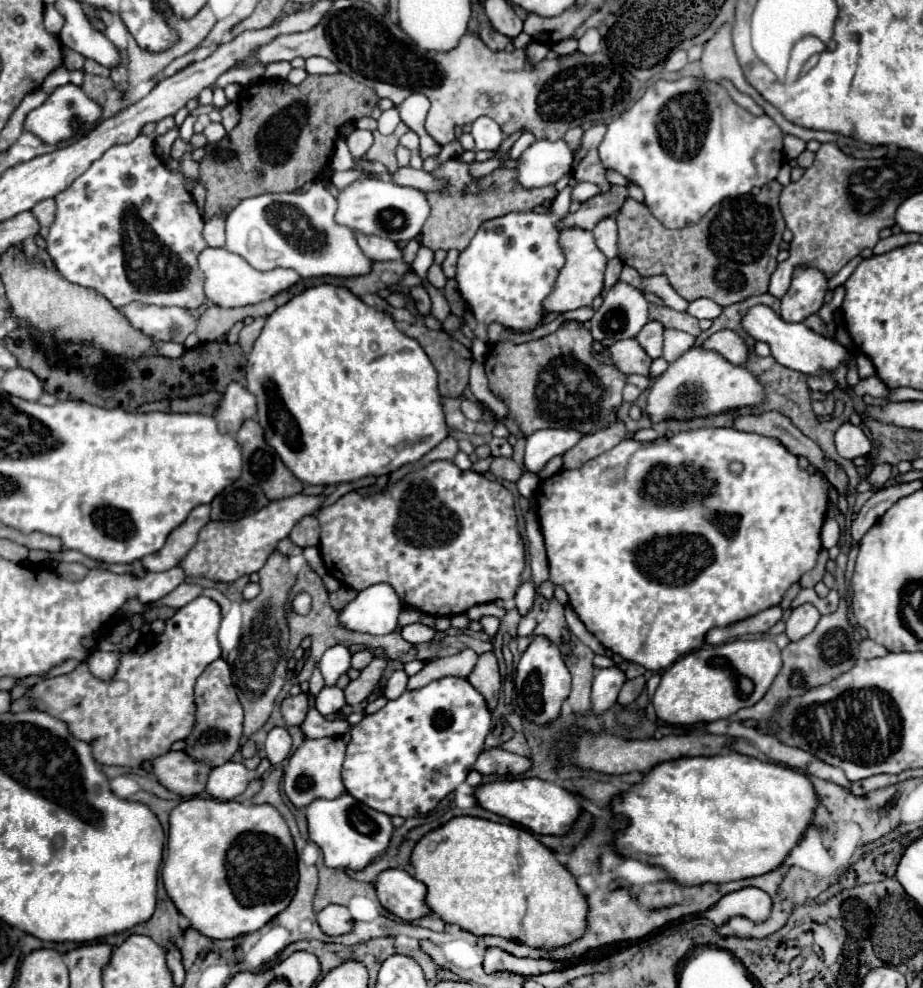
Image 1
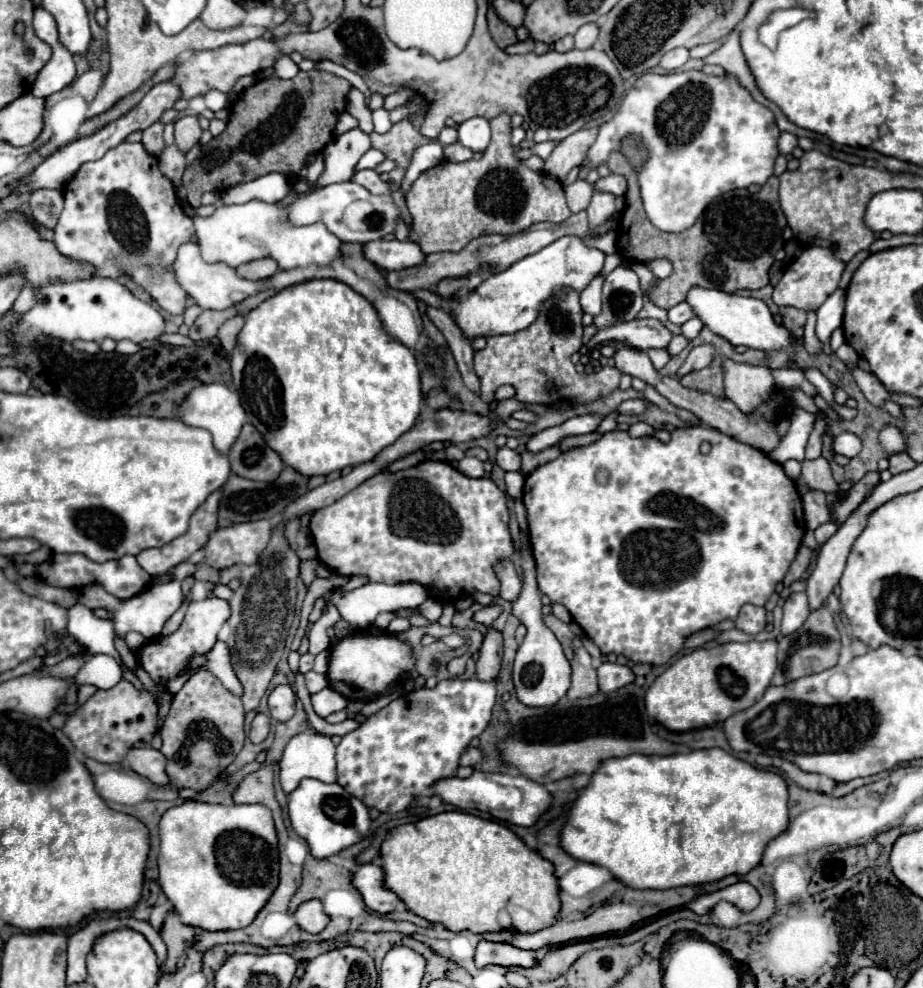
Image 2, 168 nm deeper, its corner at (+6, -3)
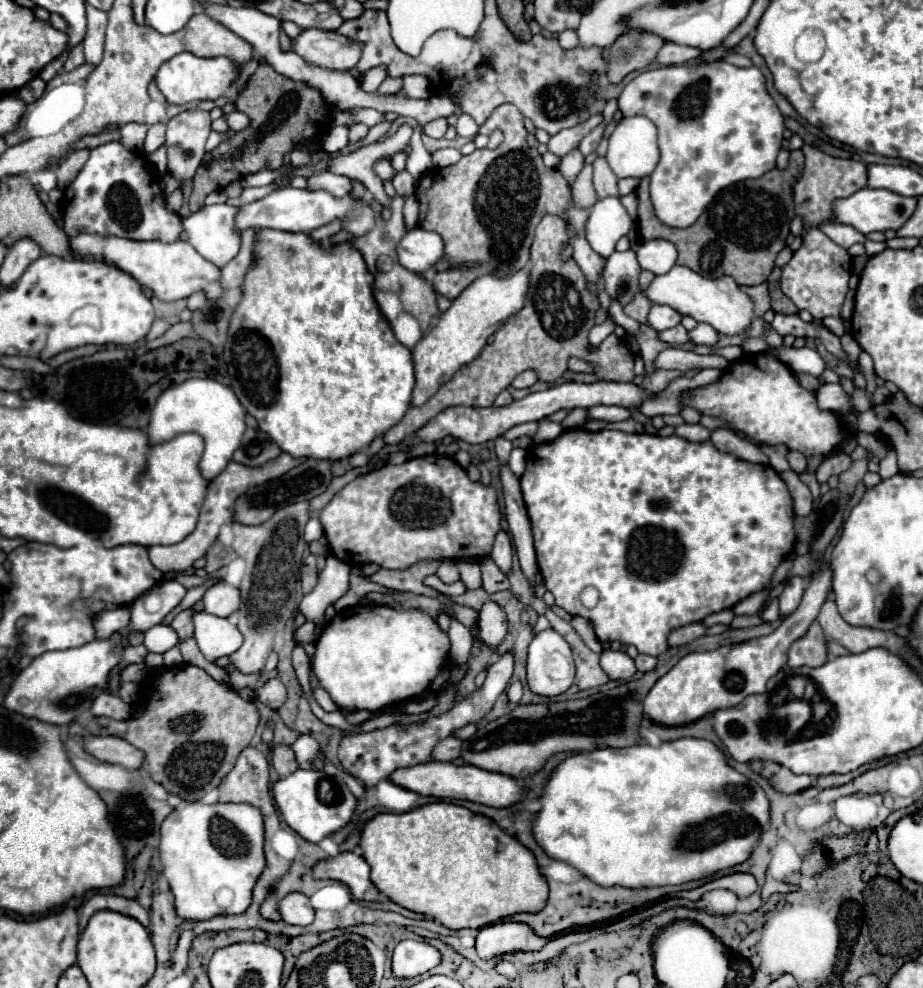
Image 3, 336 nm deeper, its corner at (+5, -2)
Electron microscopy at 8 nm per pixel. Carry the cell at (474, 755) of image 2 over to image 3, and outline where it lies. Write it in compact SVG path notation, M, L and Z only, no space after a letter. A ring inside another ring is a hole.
M449 736L441 740L441 744L437 744L437 748L433 750L433 758L441 762L453 762L455 758L461 756L461 748L463 748L463 740Z

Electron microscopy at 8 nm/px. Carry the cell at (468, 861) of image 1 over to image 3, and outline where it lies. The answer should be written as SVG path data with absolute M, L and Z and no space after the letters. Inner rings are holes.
M433 802L433 804L427 804L423 808L405 812L405 814L379 814L379 816L375 816L373 820L369 820L365 824L365 830L363 830L363 836L361 836L361 850L363 850L363 858L371 866L373 884L385 896L389 896L395 904L399 904L399 906L403 906L407 910L419 912L423 916L429 916L429 918L433 918L433 920L437 920L443 926L453 928L453 930L459 930L459 928L483 928L483 926L495 924L495 922L499 922L503 918L509 918L513 914L521 914L521 912L537 914L537 912L541 912L545 908L547 898L549 898L549 886L547 886L547 880L543 878L543 874L541 874L541 870L537 866L535 854L529 848L525 848L517 838L513 838L505 830L501 830L491 818L481 816L481 814L473 814L471 810L467 810L465 806L459 806L459 804Z

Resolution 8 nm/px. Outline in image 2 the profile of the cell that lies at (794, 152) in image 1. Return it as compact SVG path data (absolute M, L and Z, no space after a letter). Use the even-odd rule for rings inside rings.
M782 132L778 139L778 149L782 155L792 153L792 149L796 147L796 137L792 133Z

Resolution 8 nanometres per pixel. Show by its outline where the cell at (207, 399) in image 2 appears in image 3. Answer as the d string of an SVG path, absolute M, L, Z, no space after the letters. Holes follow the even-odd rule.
M213 378L185 380L179 386L167 388L157 398L147 426L147 436L151 444L159 444L185 432L197 432L205 438L205 452L199 466L203 476L213 480L229 464L233 452L241 444L241 436L245 432L245 408L229 386L223 386Z

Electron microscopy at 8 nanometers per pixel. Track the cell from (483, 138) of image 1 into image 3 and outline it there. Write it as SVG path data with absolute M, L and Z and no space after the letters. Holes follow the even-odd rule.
M461 114L455 128L457 128L457 134L463 138L475 138L479 132L479 124L469 114Z

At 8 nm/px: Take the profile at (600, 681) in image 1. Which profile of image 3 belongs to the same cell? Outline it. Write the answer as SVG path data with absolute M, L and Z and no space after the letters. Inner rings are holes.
M605 650L601 654L601 668L611 680L631 680L637 672L635 662L627 654L613 650Z

